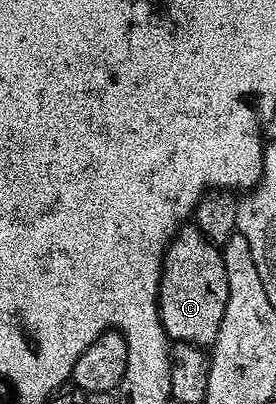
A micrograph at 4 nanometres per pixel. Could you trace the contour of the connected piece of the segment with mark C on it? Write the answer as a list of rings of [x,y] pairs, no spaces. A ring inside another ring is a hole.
[[[196,225],[182,226],[166,248],[161,265],[161,291],[157,294],[157,311],[165,329],[165,337],[174,343],[186,342],[189,346],[198,348],[212,347],[213,341],[219,336],[219,324],[223,324],[223,312],[227,312],[228,287],[225,259],[218,247],[208,242]]]

